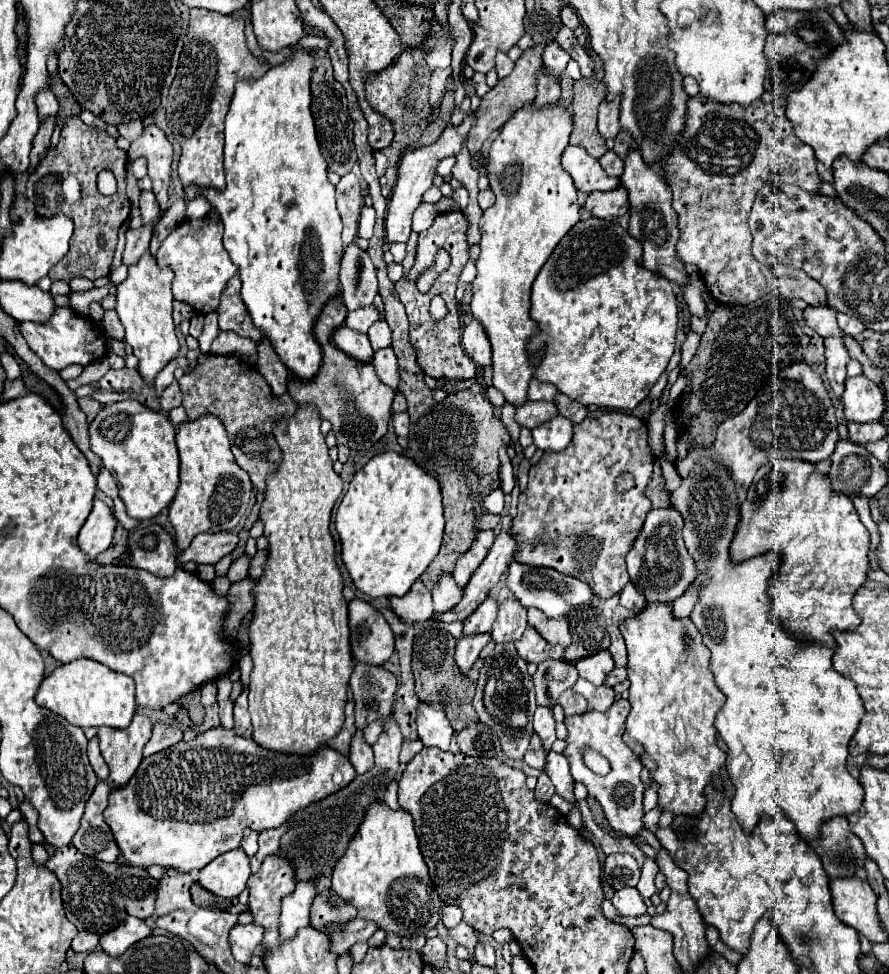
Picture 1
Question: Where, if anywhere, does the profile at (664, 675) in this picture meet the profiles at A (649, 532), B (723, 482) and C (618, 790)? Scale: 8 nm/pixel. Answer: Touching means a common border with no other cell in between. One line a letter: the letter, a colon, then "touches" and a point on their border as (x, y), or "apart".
A: touches (659, 602)
B: touches (711, 673)
C: touches (625, 740)

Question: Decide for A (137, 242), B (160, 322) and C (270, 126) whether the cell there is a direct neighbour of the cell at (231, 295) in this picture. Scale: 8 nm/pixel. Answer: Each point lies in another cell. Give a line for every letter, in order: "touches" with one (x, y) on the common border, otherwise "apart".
A: apart
B: apart
C: touches (247, 308)

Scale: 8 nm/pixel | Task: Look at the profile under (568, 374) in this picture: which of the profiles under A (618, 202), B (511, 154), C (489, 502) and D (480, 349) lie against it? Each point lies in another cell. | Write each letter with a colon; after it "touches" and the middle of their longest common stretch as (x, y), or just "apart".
A: touches (600, 217)
B: touches (531, 288)
C: apart
D: apart

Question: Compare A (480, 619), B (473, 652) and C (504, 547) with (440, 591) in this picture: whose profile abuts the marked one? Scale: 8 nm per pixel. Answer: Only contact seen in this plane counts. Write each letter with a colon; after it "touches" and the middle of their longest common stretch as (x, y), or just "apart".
A: apart
B: apart
C: touches (451, 607)

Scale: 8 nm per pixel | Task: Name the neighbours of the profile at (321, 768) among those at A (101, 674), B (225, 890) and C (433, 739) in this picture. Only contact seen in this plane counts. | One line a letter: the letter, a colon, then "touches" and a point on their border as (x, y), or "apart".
A: apart
B: touches (216, 857)
C: apart

